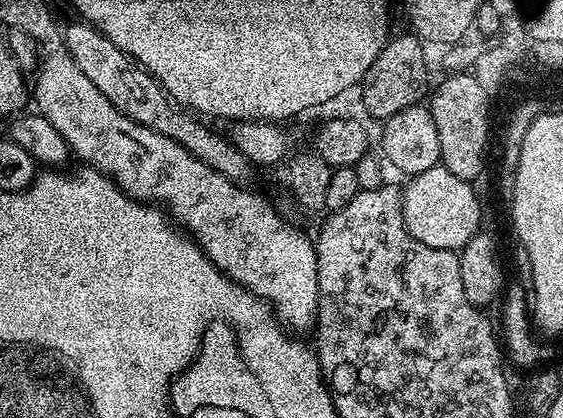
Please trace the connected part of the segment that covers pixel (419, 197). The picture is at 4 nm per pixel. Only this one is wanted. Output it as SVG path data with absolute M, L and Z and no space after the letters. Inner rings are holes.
M439 166L424 170L407 184L410 185L405 185L402 194L402 217L408 234L412 234L416 242L424 242L424 246L432 246L436 250L458 252L478 235L483 227L482 204L471 181L456 178L452 170Z

